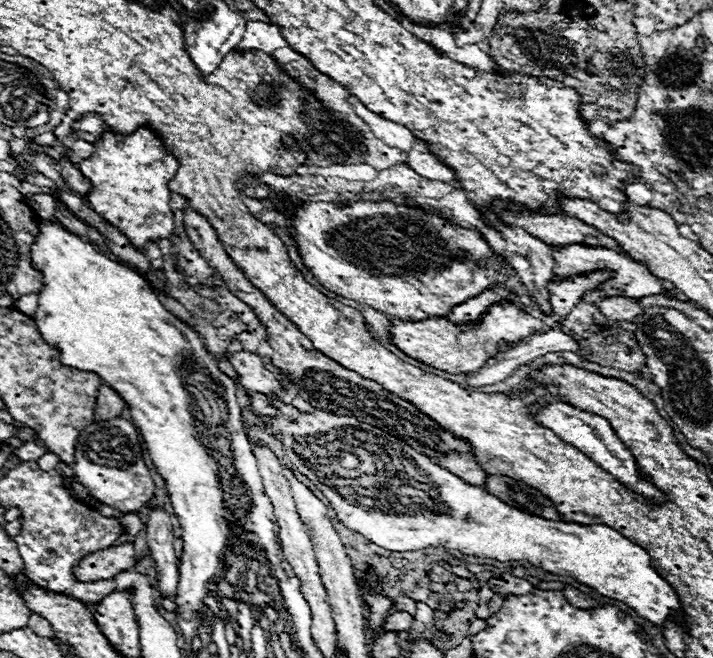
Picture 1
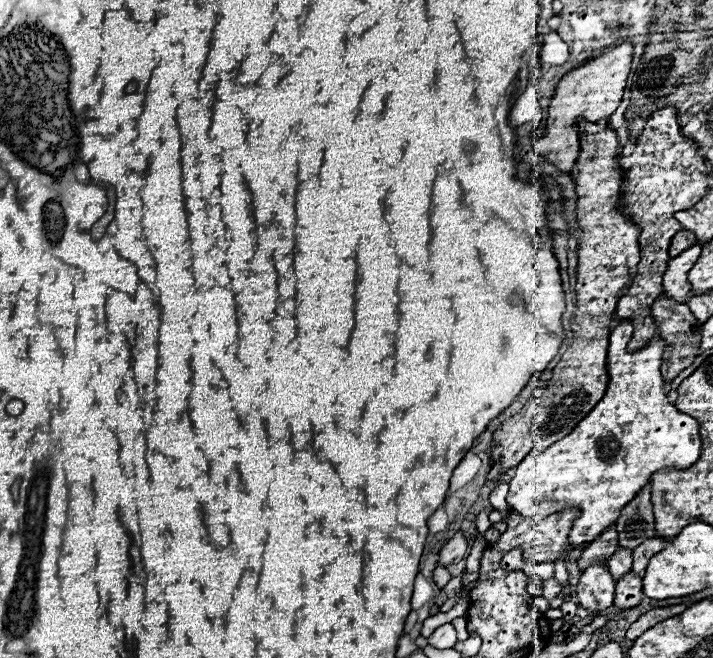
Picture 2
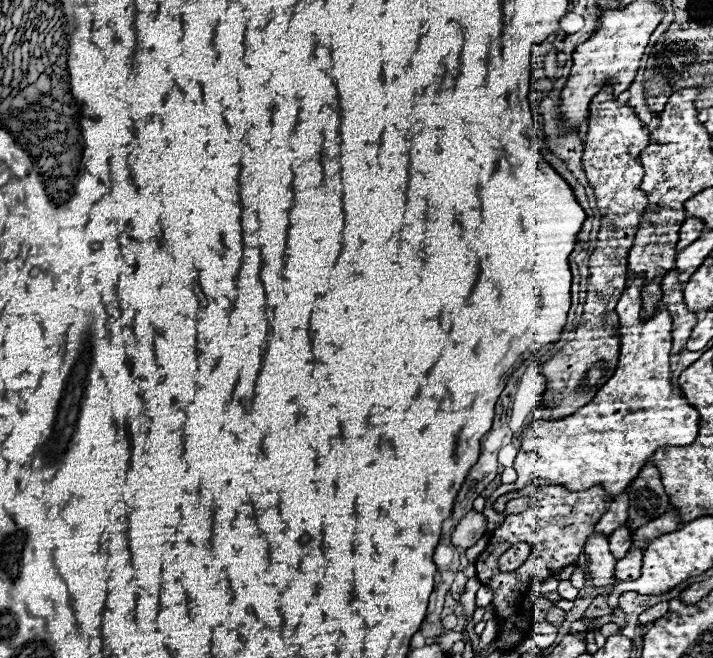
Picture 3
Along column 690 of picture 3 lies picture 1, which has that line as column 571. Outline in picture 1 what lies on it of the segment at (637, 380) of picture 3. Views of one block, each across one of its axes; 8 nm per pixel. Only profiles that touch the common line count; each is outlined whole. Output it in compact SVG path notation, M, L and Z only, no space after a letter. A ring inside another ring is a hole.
M562 400L552 402L552 404L544 406L544 408L540 408L538 414L536 414L536 418L538 418L540 424L544 424L552 432L560 434L560 438L564 438L568 444L574 444L584 454L588 454L596 464L600 464L606 472L610 472L612 476L616 476L628 488L634 488L634 492L638 492L642 496L648 496L650 500L664 502L664 492L660 492L650 482L646 482L646 480L642 480L638 476L638 470L636 470L636 464L634 464L634 458L632 458L630 450L618 440L618 436L614 434L614 430L610 428L610 424L608 424L606 418L596 416L596 414L590 414L590 412L582 412L578 408L572 408L570 404L562 402Z

